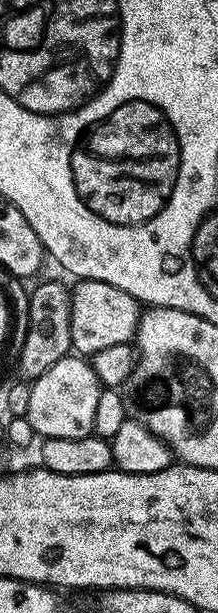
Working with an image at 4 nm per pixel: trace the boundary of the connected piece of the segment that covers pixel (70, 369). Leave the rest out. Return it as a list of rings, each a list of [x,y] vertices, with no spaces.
[[[71,353],[64,356],[52,369],[48,369],[39,379],[30,383],[30,396],[28,397],[28,413],[26,418],[32,425],[35,436],[42,439],[55,439],[56,437],[88,437],[94,434],[94,422],[96,421],[96,405],[100,405],[100,393],[103,385],[94,372],[93,362]]]

